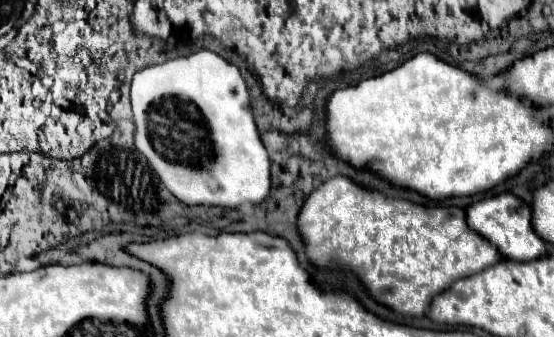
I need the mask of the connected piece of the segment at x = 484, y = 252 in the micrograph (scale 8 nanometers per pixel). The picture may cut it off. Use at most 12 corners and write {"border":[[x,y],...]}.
{"border":[[325,181],[297,229],[307,261],[423,317],[503,259],[463,209]]}

